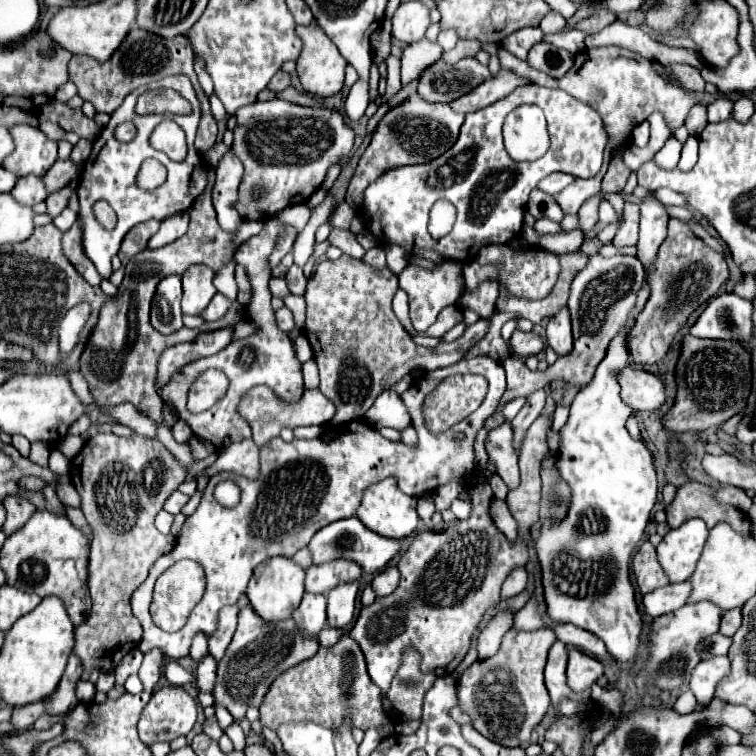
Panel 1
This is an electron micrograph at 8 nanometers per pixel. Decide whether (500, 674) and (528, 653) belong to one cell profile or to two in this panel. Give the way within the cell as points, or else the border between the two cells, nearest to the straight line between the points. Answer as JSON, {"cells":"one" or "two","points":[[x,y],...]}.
{"cells":"one","points":[[528,654]]}

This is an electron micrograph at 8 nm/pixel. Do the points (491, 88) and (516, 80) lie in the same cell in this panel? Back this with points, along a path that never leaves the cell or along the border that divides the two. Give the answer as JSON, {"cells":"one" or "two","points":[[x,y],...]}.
{"cells":"one","points":[[503,85]]}

